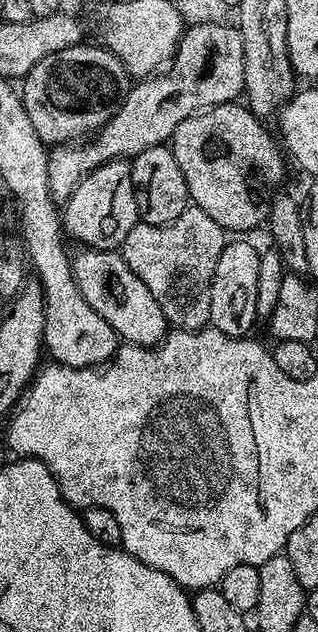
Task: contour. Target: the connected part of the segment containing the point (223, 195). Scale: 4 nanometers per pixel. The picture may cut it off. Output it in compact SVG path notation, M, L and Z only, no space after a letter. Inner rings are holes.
M234 101L211 106L209 110L182 120L172 133L170 149L174 160L178 160L178 168L182 168L191 205L206 212L206 216L210 216L210 220L217 222L225 232L263 227L268 222L270 196L284 186L286 154L281 143L272 139L271 132L264 126L267 125L247 105Z

